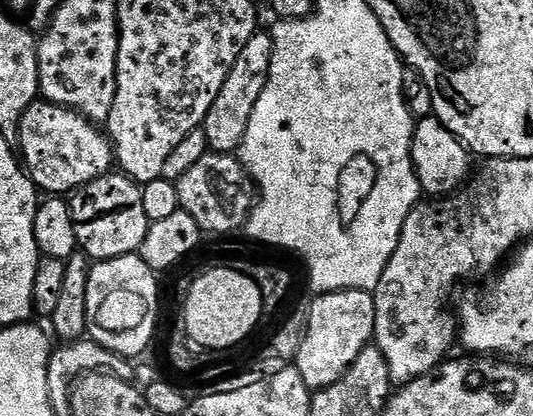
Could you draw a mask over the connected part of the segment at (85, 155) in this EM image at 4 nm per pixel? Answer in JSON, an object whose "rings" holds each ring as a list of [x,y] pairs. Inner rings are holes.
{"rings":[[[35,101],[24,113],[18,130],[18,143],[20,159],[30,180],[39,192],[54,197],[77,191],[96,176],[107,174],[116,163],[109,138],[95,124],[79,111],[69,111],[66,107],[45,101]]]}

